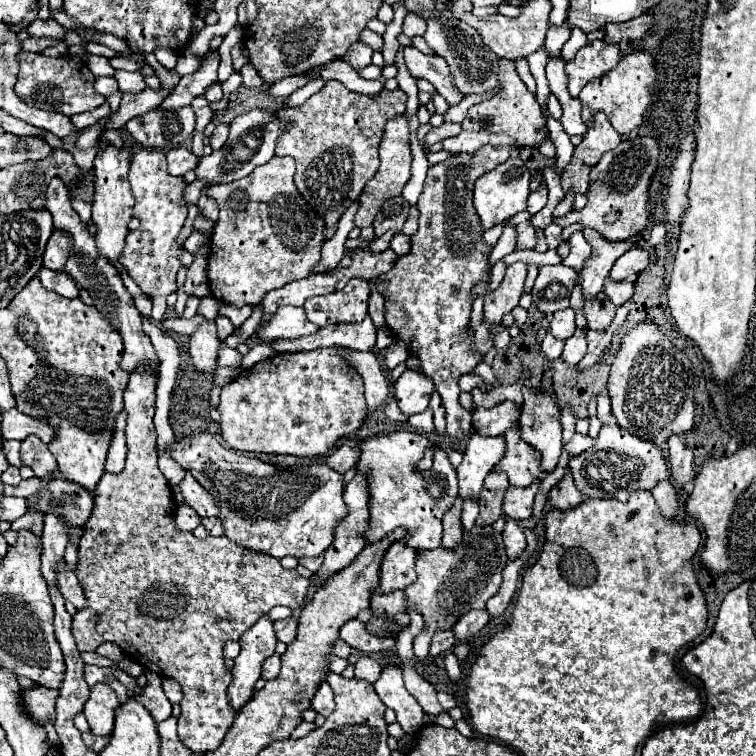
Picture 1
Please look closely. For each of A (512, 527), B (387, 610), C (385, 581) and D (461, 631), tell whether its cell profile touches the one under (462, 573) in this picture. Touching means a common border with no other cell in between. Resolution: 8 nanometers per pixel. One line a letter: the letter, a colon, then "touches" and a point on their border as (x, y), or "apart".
A: touches (504, 546)
B: touches (405, 601)
C: touches (415, 572)
D: touches (467, 612)

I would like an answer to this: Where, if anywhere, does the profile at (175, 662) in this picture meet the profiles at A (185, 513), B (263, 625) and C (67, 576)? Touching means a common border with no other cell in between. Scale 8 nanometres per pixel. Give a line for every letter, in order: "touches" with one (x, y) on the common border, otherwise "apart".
A: touches (175, 526)
B: touches (227, 693)
C: touches (82, 590)

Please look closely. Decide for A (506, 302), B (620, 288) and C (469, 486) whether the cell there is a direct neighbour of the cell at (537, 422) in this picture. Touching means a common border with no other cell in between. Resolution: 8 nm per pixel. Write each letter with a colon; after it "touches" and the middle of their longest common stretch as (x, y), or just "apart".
A: apart
B: apart
C: apart

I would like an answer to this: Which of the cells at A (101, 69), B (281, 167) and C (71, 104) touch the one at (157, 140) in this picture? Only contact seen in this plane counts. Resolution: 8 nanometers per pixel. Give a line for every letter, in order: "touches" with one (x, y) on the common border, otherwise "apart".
A: apart
B: apart
C: apart

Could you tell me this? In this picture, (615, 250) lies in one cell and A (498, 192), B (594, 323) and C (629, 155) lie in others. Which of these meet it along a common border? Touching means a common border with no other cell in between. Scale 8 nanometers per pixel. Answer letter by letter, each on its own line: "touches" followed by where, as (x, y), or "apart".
A: apart
B: touches (594, 298)
C: touches (607, 239)

